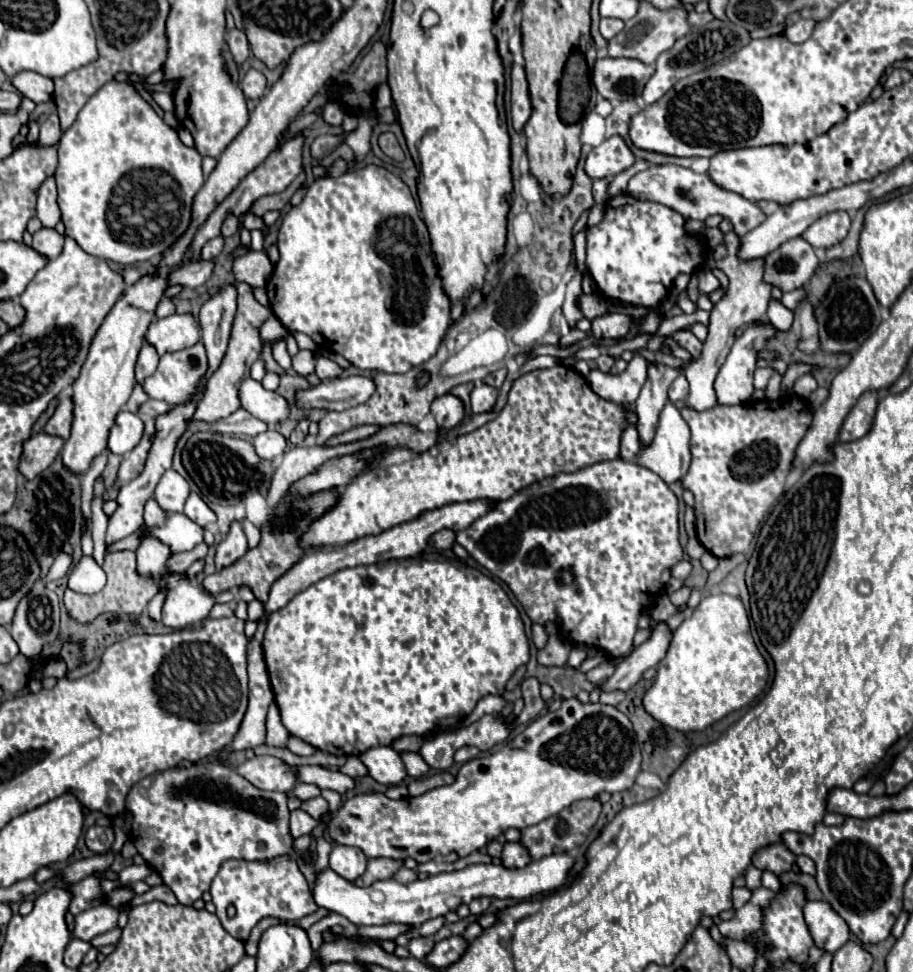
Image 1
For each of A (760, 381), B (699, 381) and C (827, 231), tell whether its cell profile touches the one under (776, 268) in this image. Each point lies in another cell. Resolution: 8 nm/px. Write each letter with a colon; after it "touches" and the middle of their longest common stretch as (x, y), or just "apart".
A: apart
B: touches (763, 275)
C: touches (809, 244)

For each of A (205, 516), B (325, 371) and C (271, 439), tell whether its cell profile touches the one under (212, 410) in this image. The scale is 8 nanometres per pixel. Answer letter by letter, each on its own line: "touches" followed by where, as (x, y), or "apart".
A: apart
B: apart
C: apart

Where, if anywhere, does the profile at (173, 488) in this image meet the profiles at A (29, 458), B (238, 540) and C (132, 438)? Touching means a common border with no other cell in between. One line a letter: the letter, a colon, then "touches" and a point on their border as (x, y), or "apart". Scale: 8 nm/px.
A: apart
B: apart
C: apart

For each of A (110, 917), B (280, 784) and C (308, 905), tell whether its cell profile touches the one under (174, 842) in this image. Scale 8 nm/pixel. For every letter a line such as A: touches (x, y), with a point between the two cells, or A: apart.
A: apart
B: touches (257, 786)
C: touches (248, 860)

